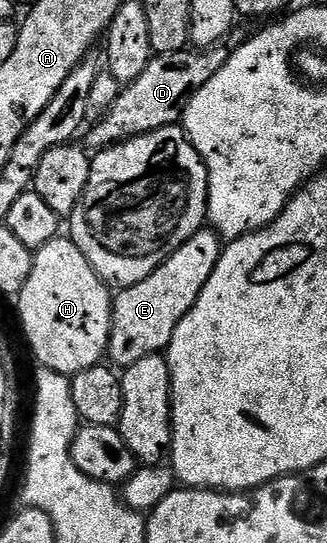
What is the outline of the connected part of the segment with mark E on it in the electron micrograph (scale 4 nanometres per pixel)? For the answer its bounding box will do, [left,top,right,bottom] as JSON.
[107,228,224,367]

